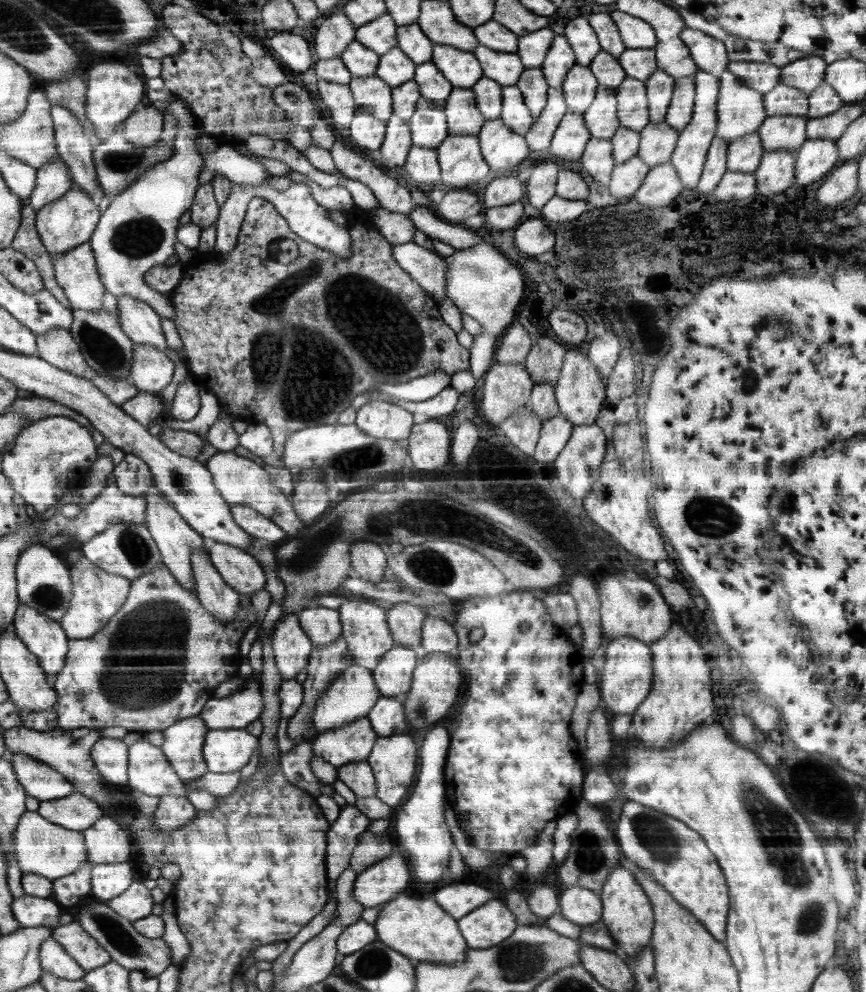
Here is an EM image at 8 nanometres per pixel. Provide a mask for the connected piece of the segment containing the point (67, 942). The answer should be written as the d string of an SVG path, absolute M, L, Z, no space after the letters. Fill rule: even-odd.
M77 920L54 928L51 937L60 942L86 972L101 969L113 960L105 947Z

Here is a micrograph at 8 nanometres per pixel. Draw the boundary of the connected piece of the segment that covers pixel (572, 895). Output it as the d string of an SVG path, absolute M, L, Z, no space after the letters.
M566 886L559 896L559 910L566 920L589 925L601 920L603 904L599 895L582 886Z

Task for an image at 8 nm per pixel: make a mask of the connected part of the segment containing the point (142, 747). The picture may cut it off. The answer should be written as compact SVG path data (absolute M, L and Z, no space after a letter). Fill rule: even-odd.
M145 737L135 741L129 748L130 788L139 790L148 796L184 795L185 784L169 762L168 757L158 744L148 742Z

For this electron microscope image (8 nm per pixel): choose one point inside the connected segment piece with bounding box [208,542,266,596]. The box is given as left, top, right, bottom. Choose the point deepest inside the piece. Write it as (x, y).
(240, 570)

